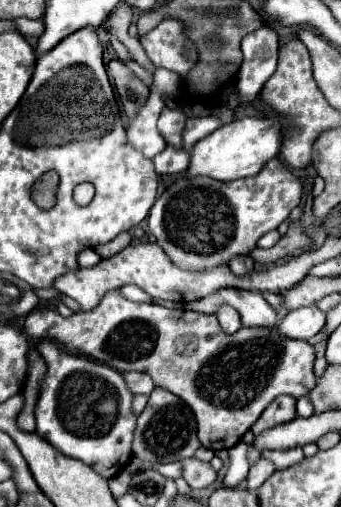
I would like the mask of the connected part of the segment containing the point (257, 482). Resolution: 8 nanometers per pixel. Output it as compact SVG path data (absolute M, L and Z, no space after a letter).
M261 458L255 466L251 466L251 470L249 470L249 476L247 476L247 490L257 490L271 474L275 472L275 466L269 462L269 460L265 460L265 458Z

